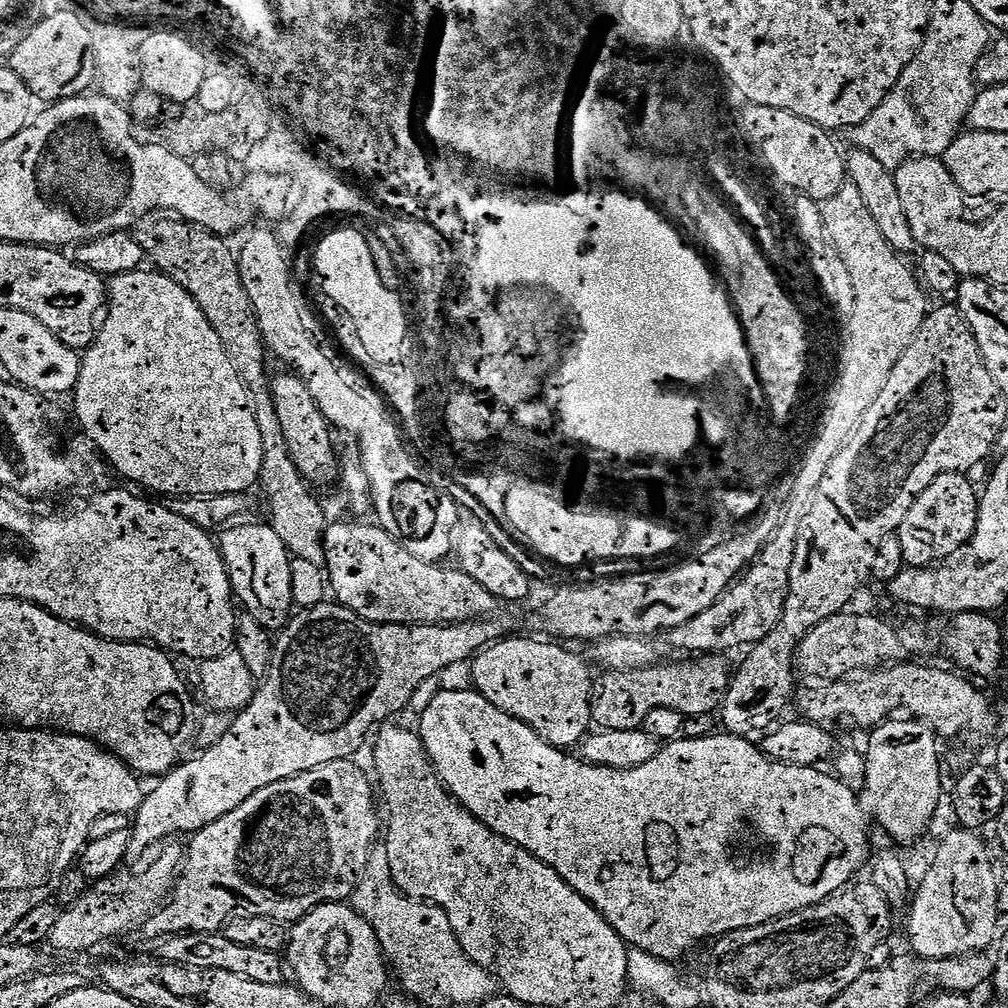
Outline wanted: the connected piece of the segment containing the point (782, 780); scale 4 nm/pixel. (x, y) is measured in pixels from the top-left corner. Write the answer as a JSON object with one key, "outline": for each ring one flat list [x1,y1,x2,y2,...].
{"outline":[[441,690,430,702,430,706,426,706,426,710,419,713,418,735,424,741,424,749,433,770,436,771,436,777,466,811,474,814,474,818,478,818,490,830,494,830,494,834,514,841,519,848,526,849,556,871,573,890,582,894,582,898,589,900,604,915,606,922,610,922,610,926,624,939,625,944,638,950,646,950,646,954,654,954,654,958,676,962,679,961,679,956,686,955,695,946,696,940,711,941,713,938,725,936,727,932,737,932,743,928,779,920,781,916,789,916,792,912,814,906,841,888,848,887,853,883,853,875,870,860,870,830,867,829,870,816,897,842,916,840,927,830,928,823,936,816,940,796,931,792,930,781,920,780,920,764,936,764,939,760,941,763,942,752,940,756,940,748,936,745,938,737,932,727,919,718,896,719,900,718,889,718,871,729,869,736,872,737,868,740,864,762,864,788,860,796,855,794,847,781,832,774,827,776,826,773,820,772,824,770,819,767,803,768,797,764,789,764,785,768,785,765,766,755,763,747,756,745,755,748,747,735,721,734,722,736,692,736,689,740,673,739,661,747,658,758,650,758,650,762,642,762,642,766,637,768,607,768,604,765,588,764,579,755,546,742,529,724,522,723,509,712,494,706,475,690]]}

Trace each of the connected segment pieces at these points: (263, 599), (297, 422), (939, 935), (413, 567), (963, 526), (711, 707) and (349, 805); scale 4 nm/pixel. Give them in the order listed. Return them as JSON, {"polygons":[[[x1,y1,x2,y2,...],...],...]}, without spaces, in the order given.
{"polygons":[[[236,522,225,527,218,536,218,547,224,564,228,567,228,577,232,580,235,599,242,608,244,603,243,611,247,615,253,616,269,631,281,631,288,627,288,622,294,615,290,586,290,566,293,557,288,555,288,547,284,545,282,538,278,538,271,523,242,523]],[[298,374,280,376,271,381,272,397,278,420,282,422,282,434,286,434,286,446,290,446,290,454,294,458,294,466,303,474,304,479,313,486,337,483,342,472,341,461,336,461,336,448,332,445,333,429,330,427,318,402,314,402,314,394,306,386,306,382]],[[959,826,953,827,953,832,948,832,940,840,940,845,936,848,936,853,932,856,932,865,924,872,924,877,921,878,920,884,915,885,914,895,910,900,908,912,908,940,912,943,911,951,917,956,925,958,943,958,946,956,962,956,965,952,983,952,993,947,994,941,997,939,998,931,996,927,1000,924,1000,884,996,881,996,872,992,869,992,860,988,857,988,848,984,845,984,840,979,831,962,828]],[[332,522,324,532,328,582,335,599,345,608,375,624,461,624,463,620,479,620,497,611,498,600,470,574,456,566,440,568,444,566,410,554,386,529,372,524]],[[944,472,910,506,906,518,900,523,898,535,902,542,905,565,925,568,952,556,963,544,968,543,978,522,980,496,978,488,968,481,963,472]],[[700,654,695,658,684,658,688,660,676,660,673,664,663,664,663,662,657,662,655,664,647,665,645,668,638,668,636,670,630,670,629,672,615,672,608,670,603,673,604,677,597,679,592,685,592,723,597,729,603,730,609,728,610,730,630,730,631,728,639,728,643,725,644,719,652,710,658,710,659,707,670,708,674,711,678,711,685,718,691,718,691,716,708,716,717,711,721,707,726,695,728,686,732,681,733,669,728,669,728,664,724,661,725,657,720,654]],[[352,758,326,762,326,766,314,766,314,770,306,770,294,778,274,782,274,786,266,786,262,790,258,790,258,794,250,794,250,798,246,798,246,802,242,802,242,806,230,810,230,814,226,814,226,818,218,818,218,822,210,822,210,826,206,826,201,832,195,833,189,839,192,841,186,844,184,866,180,878,176,882,176,887,172,889,170,902,165,903,153,916,144,921,142,931,153,942,159,941,165,936,176,936,179,932,218,932,223,929,231,916,237,915,238,910,250,916,269,916,275,920,295,922,301,920,308,912,313,912,320,904,347,901,355,892,361,876,364,875,368,855,372,853,372,849,377,843,376,831,379,828,381,831,382,828,381,817,380,820,376,817,378,800,374,795,373,781,371,779,368,781,364,777,363,770,355,764,356,762]]]}

